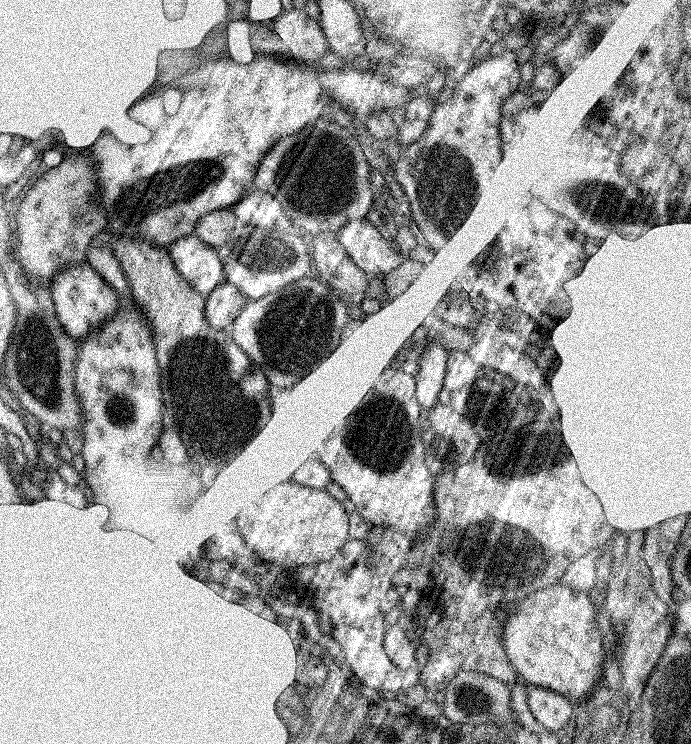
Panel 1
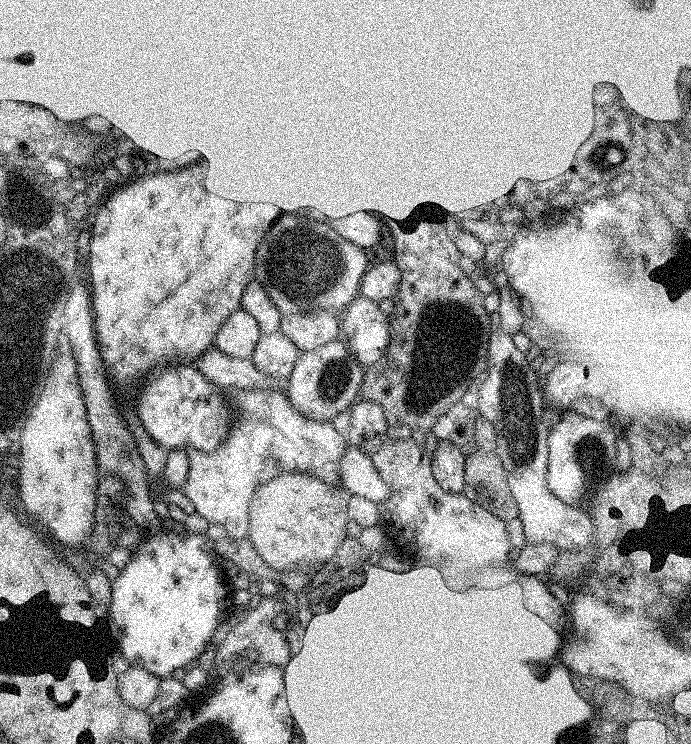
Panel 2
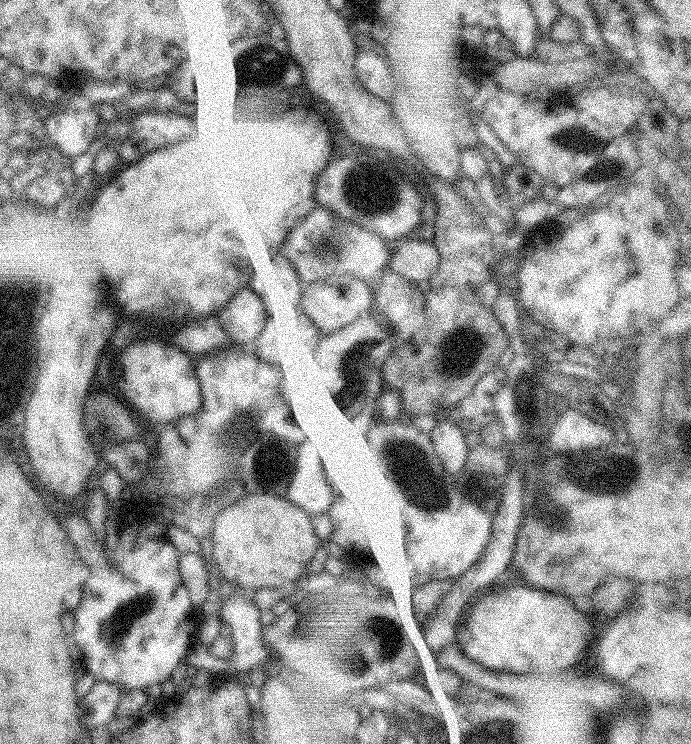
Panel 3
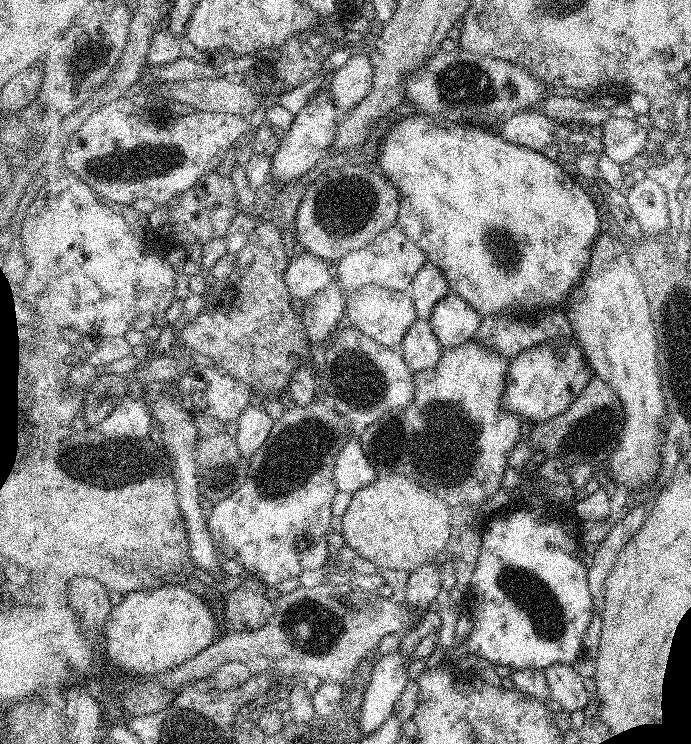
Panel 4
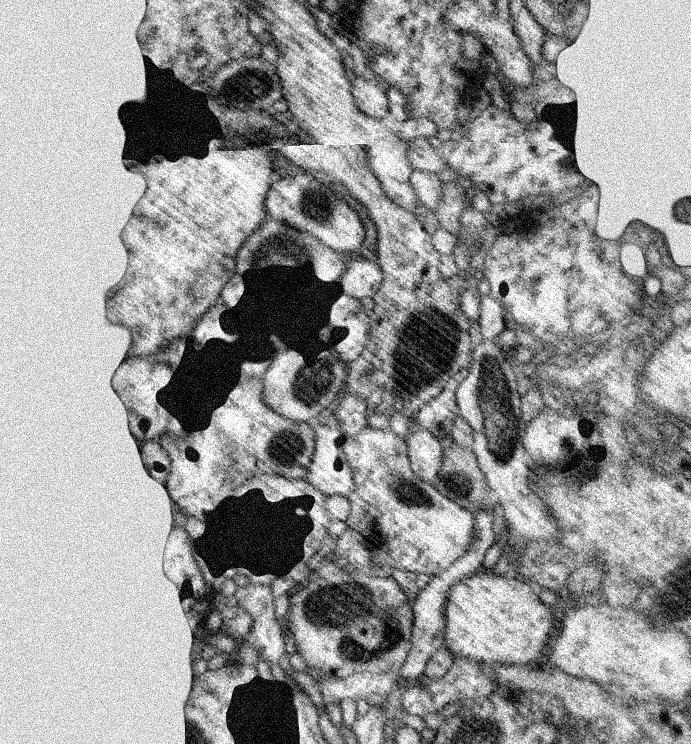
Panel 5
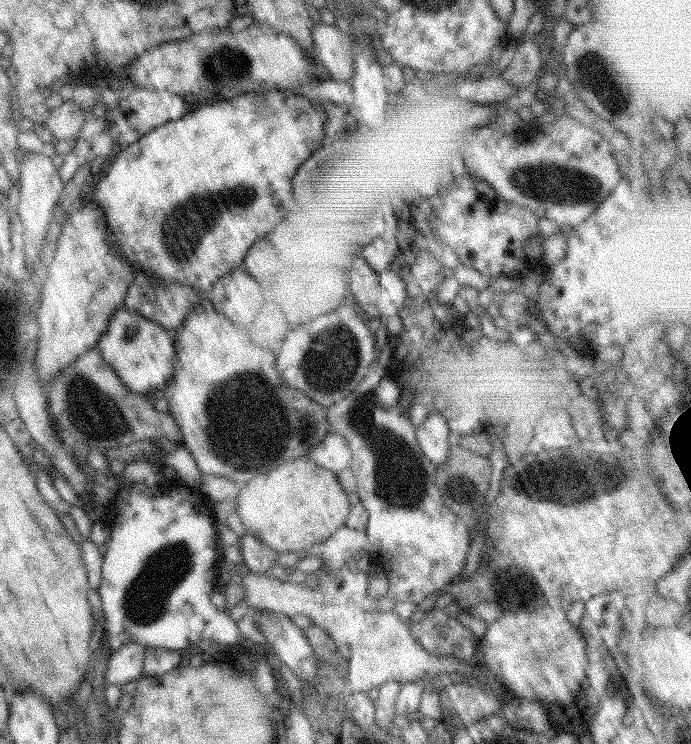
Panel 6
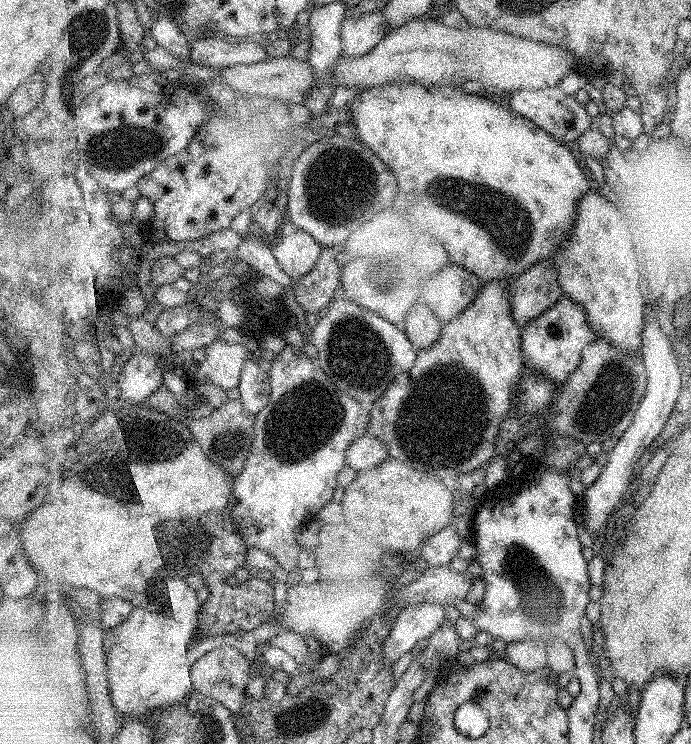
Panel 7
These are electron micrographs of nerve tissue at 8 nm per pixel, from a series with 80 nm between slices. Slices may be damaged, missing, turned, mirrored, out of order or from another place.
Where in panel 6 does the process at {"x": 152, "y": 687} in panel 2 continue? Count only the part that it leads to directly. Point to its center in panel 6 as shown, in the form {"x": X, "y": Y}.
{"x": 123, "y": 665}

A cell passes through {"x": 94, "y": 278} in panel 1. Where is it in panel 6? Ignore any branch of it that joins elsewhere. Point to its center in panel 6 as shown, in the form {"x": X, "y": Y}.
{"x": 142, "y": 362}

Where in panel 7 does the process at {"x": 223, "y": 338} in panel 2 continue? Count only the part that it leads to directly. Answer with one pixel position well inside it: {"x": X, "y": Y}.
{"x": 451, "y": 291}

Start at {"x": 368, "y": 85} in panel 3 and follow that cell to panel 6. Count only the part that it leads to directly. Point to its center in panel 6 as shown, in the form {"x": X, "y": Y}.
{"x": 330, "y": 47}

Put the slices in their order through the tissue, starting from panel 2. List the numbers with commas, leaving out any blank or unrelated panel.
2, 5, 3, 4, 6, 7, 1

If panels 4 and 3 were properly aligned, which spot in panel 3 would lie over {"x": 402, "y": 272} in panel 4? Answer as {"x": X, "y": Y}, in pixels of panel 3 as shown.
{"x": 311, "y": 257}

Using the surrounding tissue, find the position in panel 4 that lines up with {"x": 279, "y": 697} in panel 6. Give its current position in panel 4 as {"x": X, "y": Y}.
{"x": 412, "y": 716}

